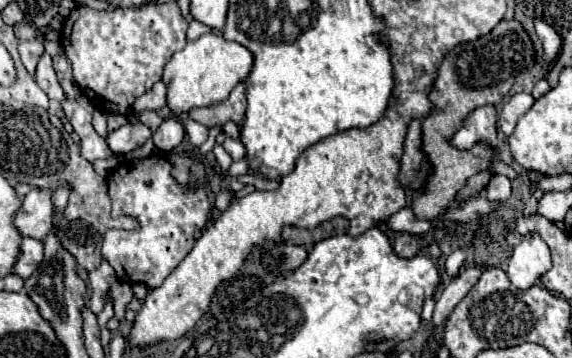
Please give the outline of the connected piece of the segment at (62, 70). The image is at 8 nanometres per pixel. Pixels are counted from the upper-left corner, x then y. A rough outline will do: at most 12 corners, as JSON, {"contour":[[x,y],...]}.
{"contour":[[64,53],[53,57],[59,83],[67,99],[77,99],[81,91],[75,85]]}

